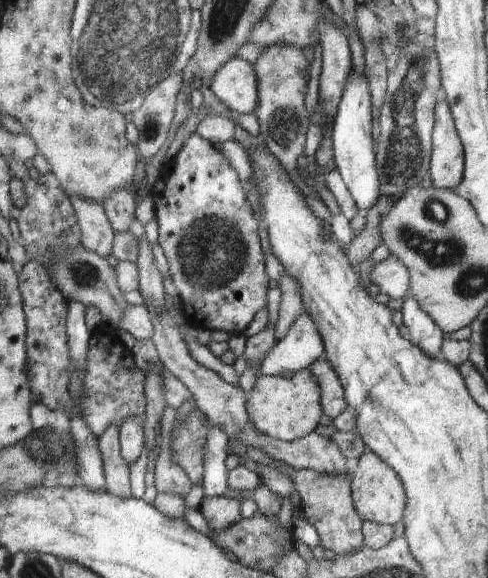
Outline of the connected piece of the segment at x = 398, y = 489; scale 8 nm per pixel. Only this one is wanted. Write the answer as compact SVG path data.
M366 450L358 458L358 467L351 474L351 479L353 503L362 521L368 520L391 526L402 521L402 507L408 501L404 501L404 489L400 478L384 460L374 452Z

